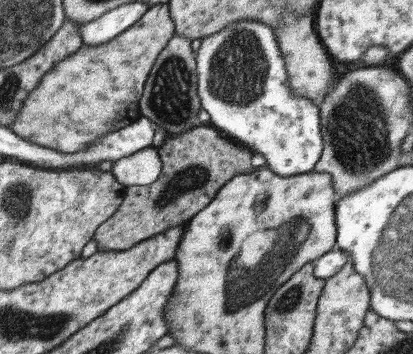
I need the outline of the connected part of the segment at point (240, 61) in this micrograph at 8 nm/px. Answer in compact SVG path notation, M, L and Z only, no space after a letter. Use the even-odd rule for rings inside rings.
M239 20L203 38L196 55L196 71L200 105L209 113L215 128L254 154L263 155L267 161L264 167L281 177L314 171L324 149L319 105L311 99L289 93L287 73L273 28L264 25L262 21Z

